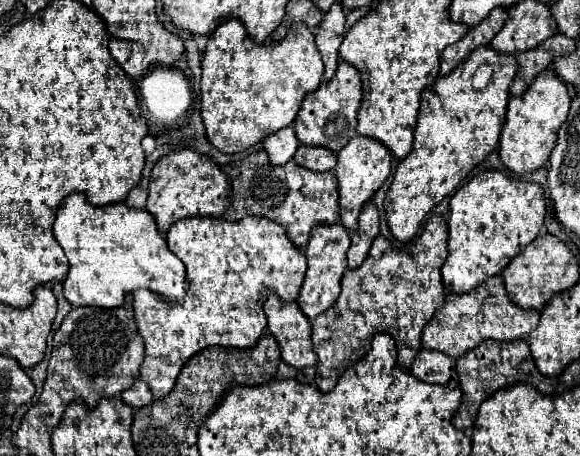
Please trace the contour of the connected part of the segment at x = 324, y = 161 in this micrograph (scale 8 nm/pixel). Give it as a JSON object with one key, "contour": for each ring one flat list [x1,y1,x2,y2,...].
{"contour":[[301,145,293,157,301,167,311,171,329,171,337,165,337,153,325,147,305,147]]}

